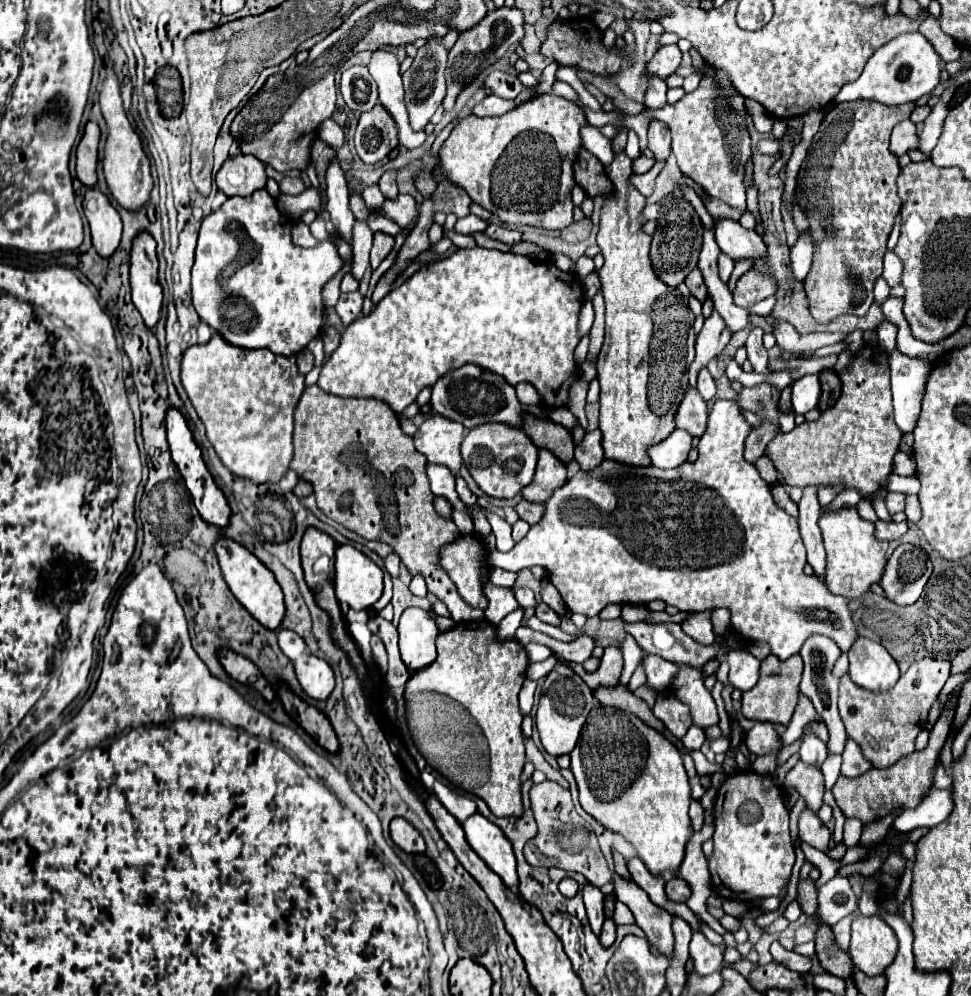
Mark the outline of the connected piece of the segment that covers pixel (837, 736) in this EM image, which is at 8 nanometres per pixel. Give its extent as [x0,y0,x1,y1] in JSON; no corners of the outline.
[800,635,848,753]

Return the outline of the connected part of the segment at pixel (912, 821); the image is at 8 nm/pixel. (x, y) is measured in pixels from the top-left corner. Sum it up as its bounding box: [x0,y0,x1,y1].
[894,787,952,833]

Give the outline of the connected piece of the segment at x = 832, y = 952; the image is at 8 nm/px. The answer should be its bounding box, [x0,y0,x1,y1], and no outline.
[816,925,852,979]

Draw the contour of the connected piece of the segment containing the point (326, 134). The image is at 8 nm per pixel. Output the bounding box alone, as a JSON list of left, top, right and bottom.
[318,119,344,149]

